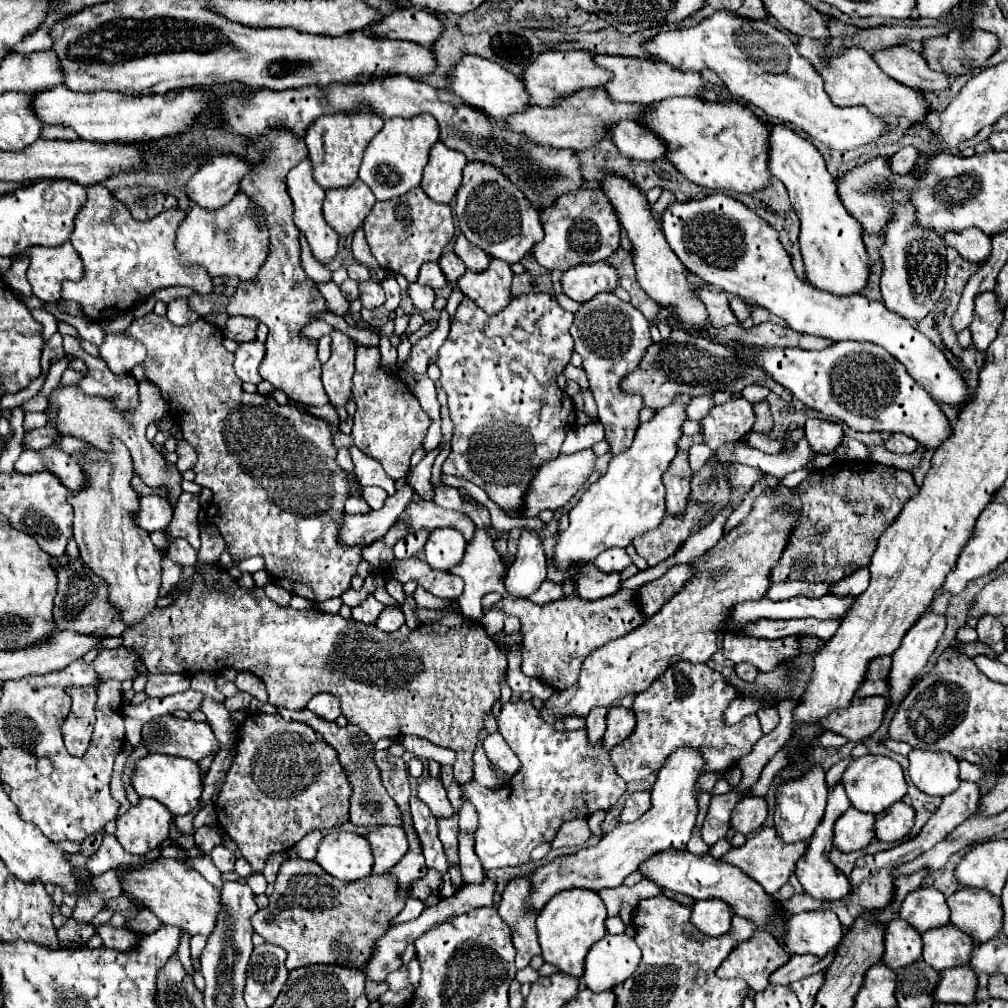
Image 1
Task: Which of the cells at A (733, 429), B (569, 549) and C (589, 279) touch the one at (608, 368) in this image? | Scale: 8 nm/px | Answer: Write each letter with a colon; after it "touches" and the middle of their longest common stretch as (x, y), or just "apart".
A: apart
B: touches (631, 442)
C: touches (596, 295)

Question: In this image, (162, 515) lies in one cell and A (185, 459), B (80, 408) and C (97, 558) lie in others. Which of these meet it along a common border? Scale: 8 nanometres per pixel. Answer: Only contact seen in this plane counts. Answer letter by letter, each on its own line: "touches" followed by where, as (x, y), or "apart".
A: apart
B: touches (169, 502)
C: touches (134, 520)

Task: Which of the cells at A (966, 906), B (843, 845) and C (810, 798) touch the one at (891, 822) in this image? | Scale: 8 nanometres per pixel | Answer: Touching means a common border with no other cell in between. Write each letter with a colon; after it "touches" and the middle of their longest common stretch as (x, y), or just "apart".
A: apart
B: touches (875, 827)
C: apart

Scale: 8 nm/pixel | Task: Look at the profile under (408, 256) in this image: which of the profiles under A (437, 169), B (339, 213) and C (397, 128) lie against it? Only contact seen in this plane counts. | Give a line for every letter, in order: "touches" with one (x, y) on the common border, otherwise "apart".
A: touches (429, 196)
B: touches (368, 213)
C: touches (398, 196)

